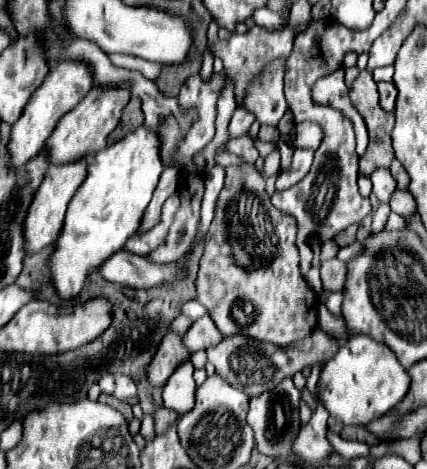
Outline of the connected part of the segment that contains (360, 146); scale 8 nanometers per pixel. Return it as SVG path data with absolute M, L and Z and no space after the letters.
M339 67L335 73L319 79L313 87L313 99L317 103L329 103L337 109L341 109L355 125L355 133L357 133L357 155L363 155L369 143L369 133L367 133L367 125L363 121L363 117L359 115L359 111L355 111L355 105L349 99L349 89L345 85L345 71L343 67Z

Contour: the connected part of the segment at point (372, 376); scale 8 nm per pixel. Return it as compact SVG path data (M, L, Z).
M353 335L335 353L335 357L323 365L321 377L317 383L317 397L323 399L323 405L327 407L329 415L339 417L339 421L343 421L343 425L367 425L367 423L375 421L377 417L385 415L387 411L391 411L407 393L409 383L411 383L411 379L409 379L407 371L399 365L399 361L395 359L395 353L387 345L377 343L375 339L371 339L367 335Z

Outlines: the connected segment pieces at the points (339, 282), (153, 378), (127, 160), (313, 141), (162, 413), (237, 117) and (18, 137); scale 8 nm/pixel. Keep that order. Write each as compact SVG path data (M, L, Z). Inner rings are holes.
M329 259L321 263L320 278L323 290L341 291L347 275L347 263L339 259Z
M167 333L159 343L159 351L155 351L155 355L151 357L151 363L147 365L147 381L153 387L163 387L175 367L189 359L189 353L179 337L181 335Z
M143 125L87 161L87 177L69 203L65 225L47 257L47 267L59 299L75 299L81 293L91 267L99 267L103 259L109 259L135 235L161 171L159 139Z
M297 123L291 131L291 141L299 149L317 149L321 145L323 131L317 123Z
M161 407L155 411L155 433L161 435L167 427L171 427L171 423L175 423L179 419L179 413L173 411L173 409L167 409L167 407Z
M243 107L235 109L235 113L233 113L233 117L231 117L231 123L229 123L229 135L231 135L231 137L247 135L253 121L255 121L255 115L251 115L247 109L243 109Z
M65 61L61 63L57 69L53 69L47 79L37 87L37 91L33 91L29 103L25 105L21 119L15 121L15 125L11 125L11 135L9 135L9 143L5 147L5 157L7 157L7 165L9 169L19 169L25 163L29 163L31 159L35 159L35 155L43 149L47 137L51 135L51 131L55 129L57 121L71 111L79 99L83 99L83 95L87 95L87 91L93 87L91 81L91 71L87 65L83 63L75 63L75 61Z

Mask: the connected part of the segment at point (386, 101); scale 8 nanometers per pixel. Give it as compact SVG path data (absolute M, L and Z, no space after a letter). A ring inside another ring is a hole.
M381 81L377 87L379 87L379 97L381 97L381 107L385 111L393 111L395 109L395 97L397 97L395 85Z

